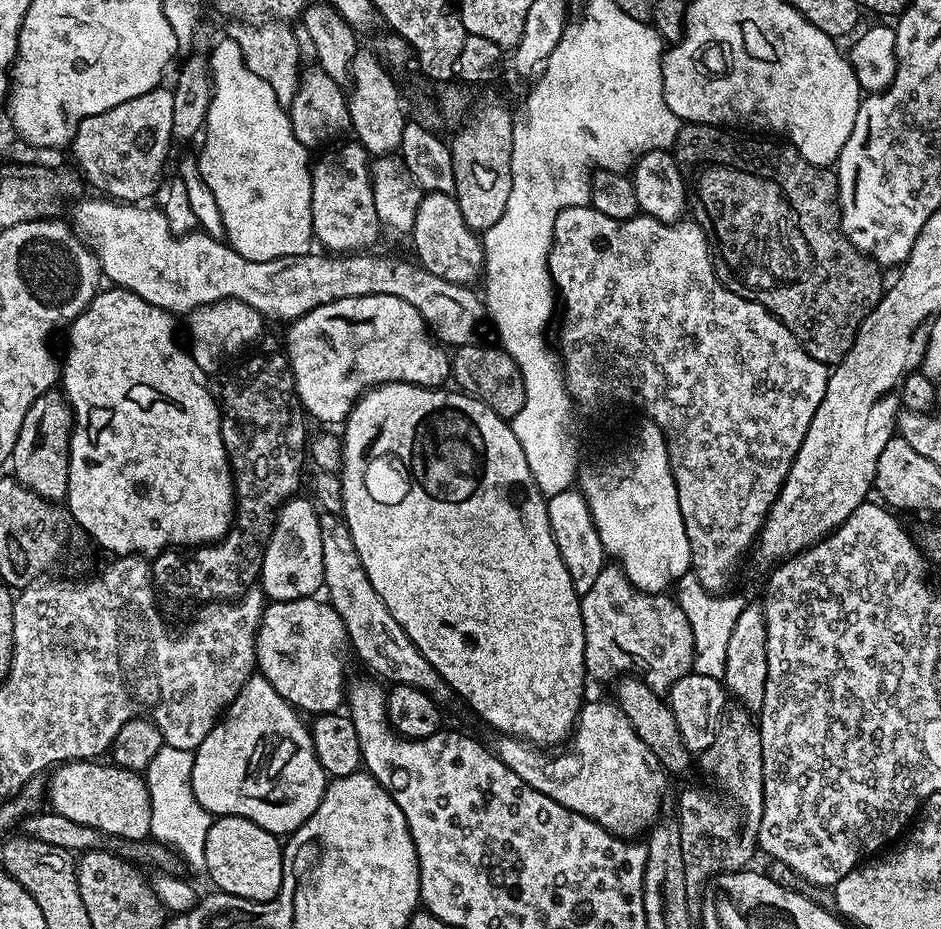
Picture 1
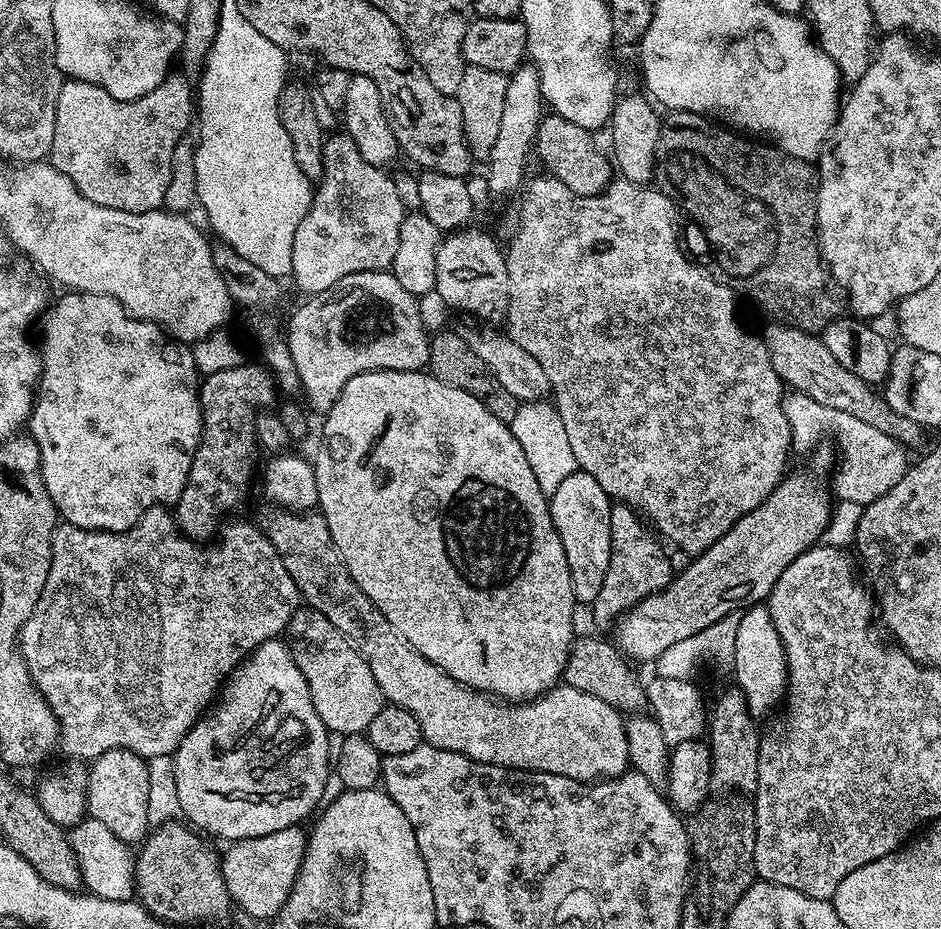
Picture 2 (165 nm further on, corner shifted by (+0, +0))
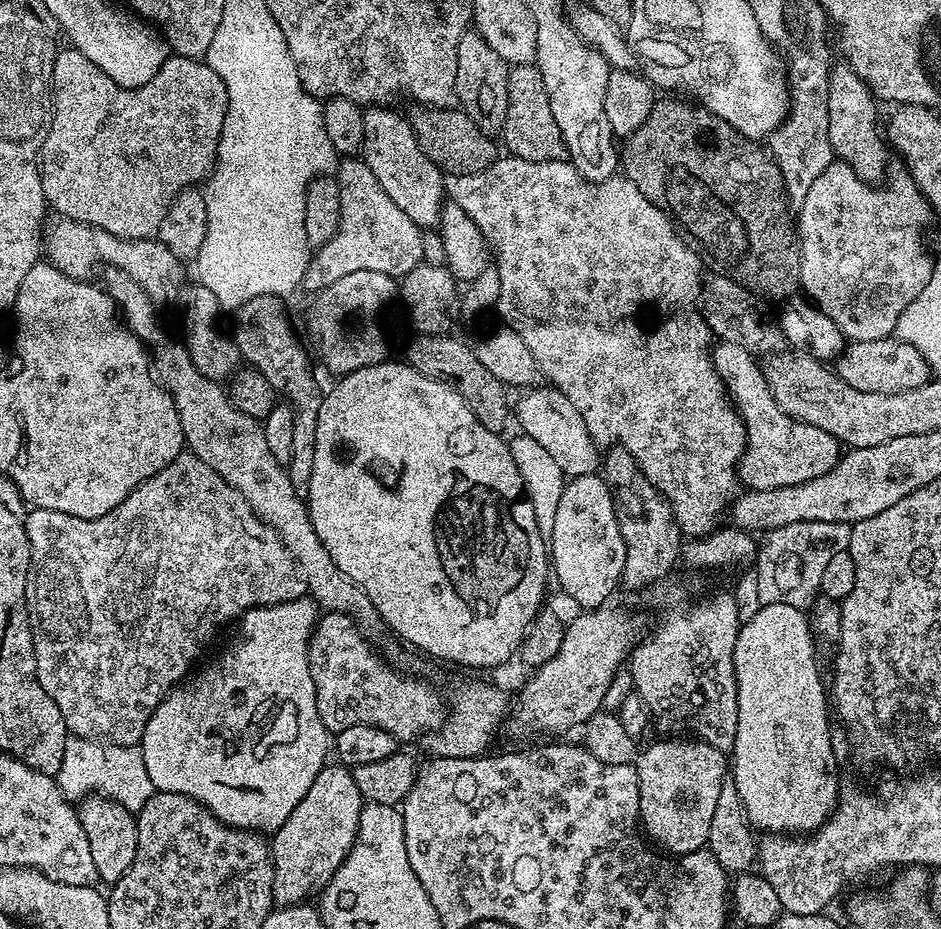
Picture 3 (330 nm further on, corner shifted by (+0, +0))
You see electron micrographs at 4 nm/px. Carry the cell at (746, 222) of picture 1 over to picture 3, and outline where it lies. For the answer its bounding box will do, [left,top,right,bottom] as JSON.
[622,98,800,298]

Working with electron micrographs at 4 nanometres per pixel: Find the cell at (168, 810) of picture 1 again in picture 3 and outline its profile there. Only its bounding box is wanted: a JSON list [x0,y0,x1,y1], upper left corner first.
[55,736,154,812]

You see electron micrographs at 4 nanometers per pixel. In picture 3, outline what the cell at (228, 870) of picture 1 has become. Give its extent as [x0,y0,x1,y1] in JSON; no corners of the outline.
[270,762,363,907]

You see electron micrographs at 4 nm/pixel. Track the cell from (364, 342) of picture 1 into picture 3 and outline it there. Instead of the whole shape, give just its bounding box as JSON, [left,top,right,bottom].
[307,270,398,377]

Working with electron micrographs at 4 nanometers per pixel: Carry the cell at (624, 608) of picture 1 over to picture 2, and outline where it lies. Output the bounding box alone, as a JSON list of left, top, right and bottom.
[590,502,674,625]

